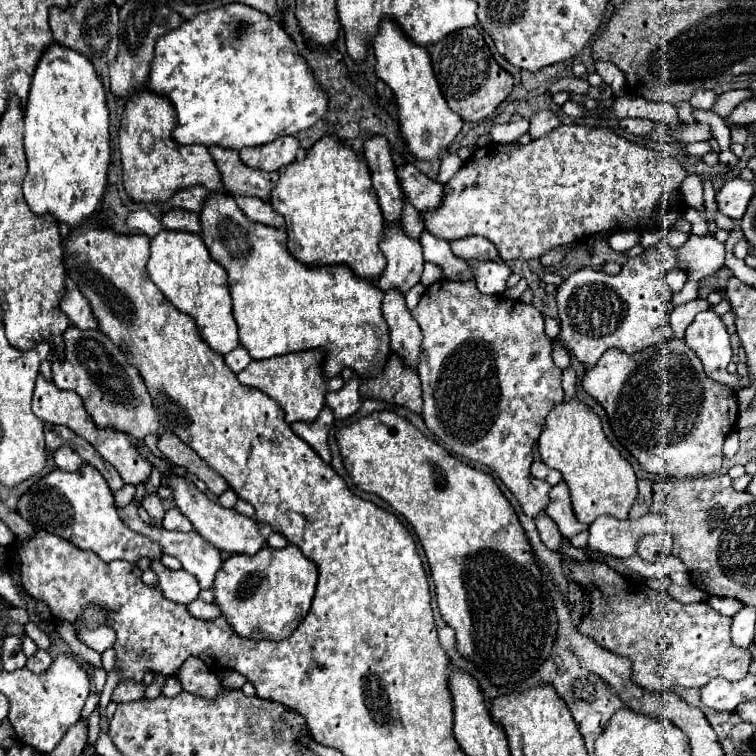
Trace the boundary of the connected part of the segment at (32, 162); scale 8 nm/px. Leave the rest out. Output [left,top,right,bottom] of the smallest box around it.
[23,42,109,228]

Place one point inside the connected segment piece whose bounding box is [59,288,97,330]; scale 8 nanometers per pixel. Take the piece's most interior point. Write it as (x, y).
(74, 304)

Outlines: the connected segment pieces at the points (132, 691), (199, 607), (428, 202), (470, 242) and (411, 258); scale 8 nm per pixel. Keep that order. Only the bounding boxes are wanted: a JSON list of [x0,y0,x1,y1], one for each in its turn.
[[111,680,145,702],[189,598,221,620],[399,164,443,214],[451,236,499,260],[379,224,425,292]]

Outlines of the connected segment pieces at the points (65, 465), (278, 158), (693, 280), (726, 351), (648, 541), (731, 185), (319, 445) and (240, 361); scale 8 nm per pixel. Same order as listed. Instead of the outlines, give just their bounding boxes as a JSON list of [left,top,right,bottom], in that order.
[[53,448,85,472],[239,136,299,172],[673,234,725,306],[685,308,739,390],[639,534,673,562],[717,176,755,218],[291,406,333,464],[225,346,251,372]]

